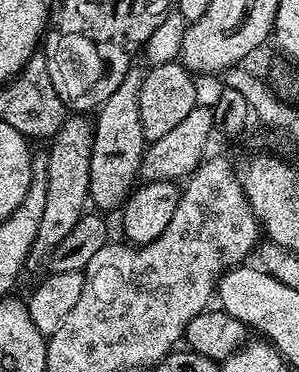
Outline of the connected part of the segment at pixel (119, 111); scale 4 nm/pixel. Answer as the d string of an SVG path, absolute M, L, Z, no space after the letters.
M132 68L124 76L120 88L108 96L104 105L99 106L93 119L94 139L90 161L90 196L99 211L117 211L129 198L131 190L139 181L138 169L146 155L147 140L142 127L142 80L143 71Z

